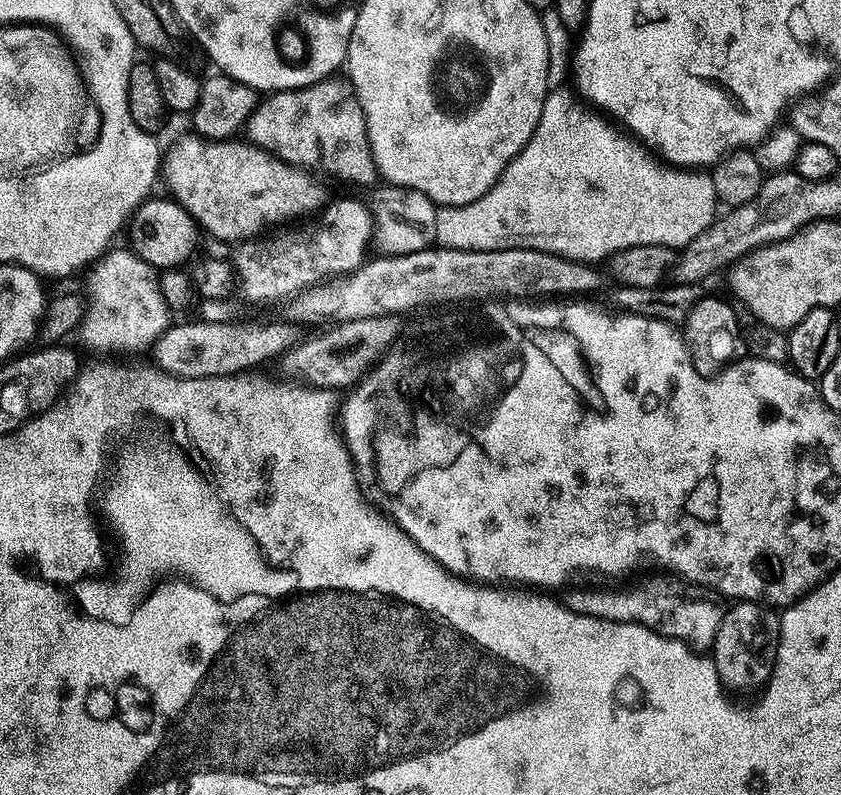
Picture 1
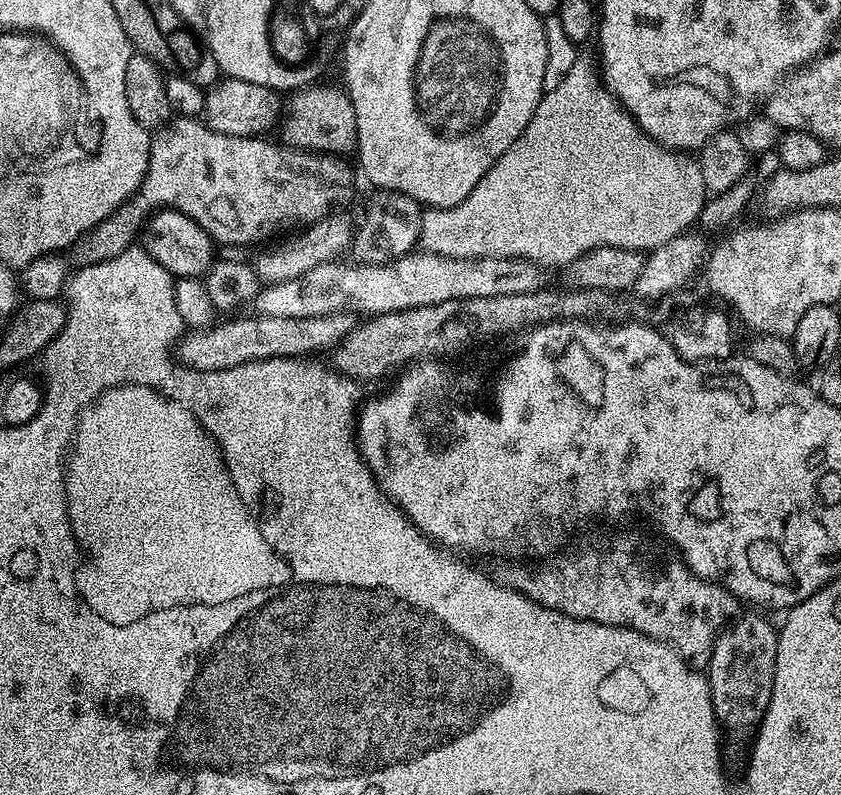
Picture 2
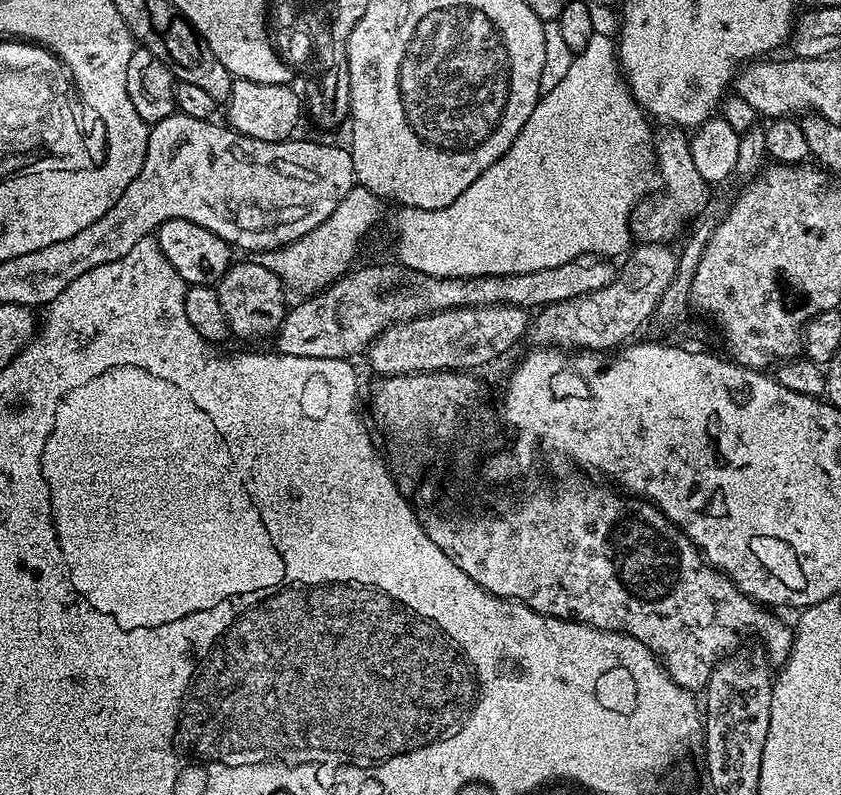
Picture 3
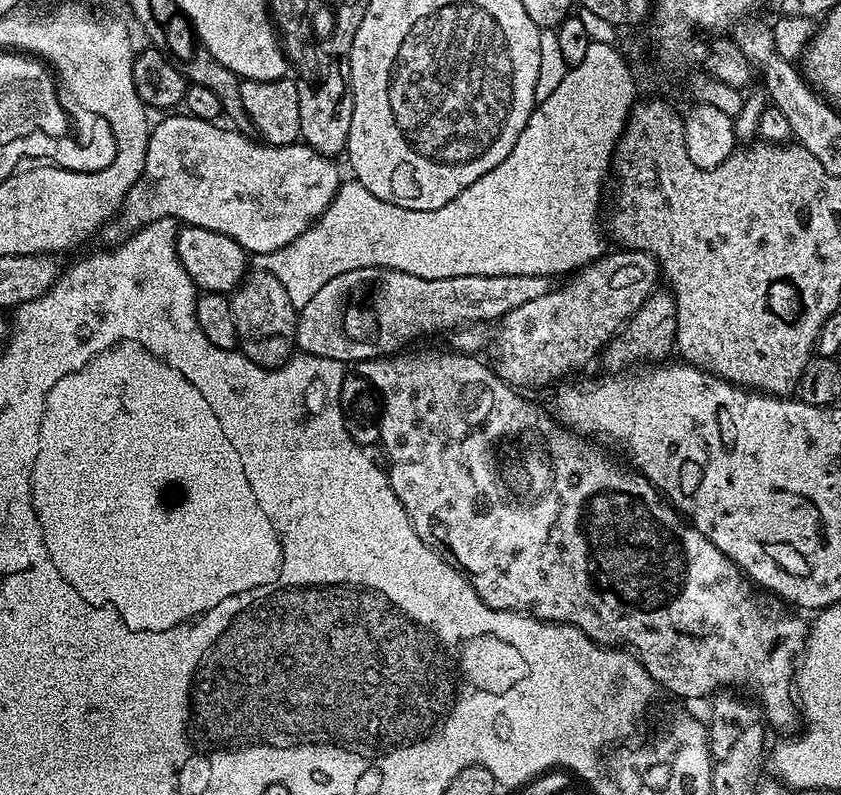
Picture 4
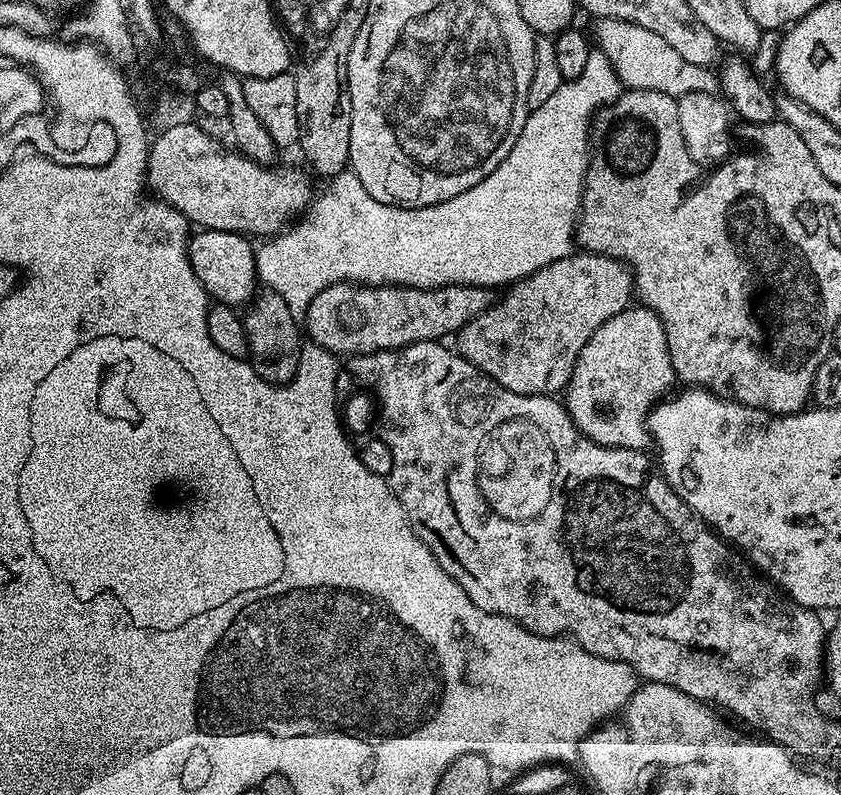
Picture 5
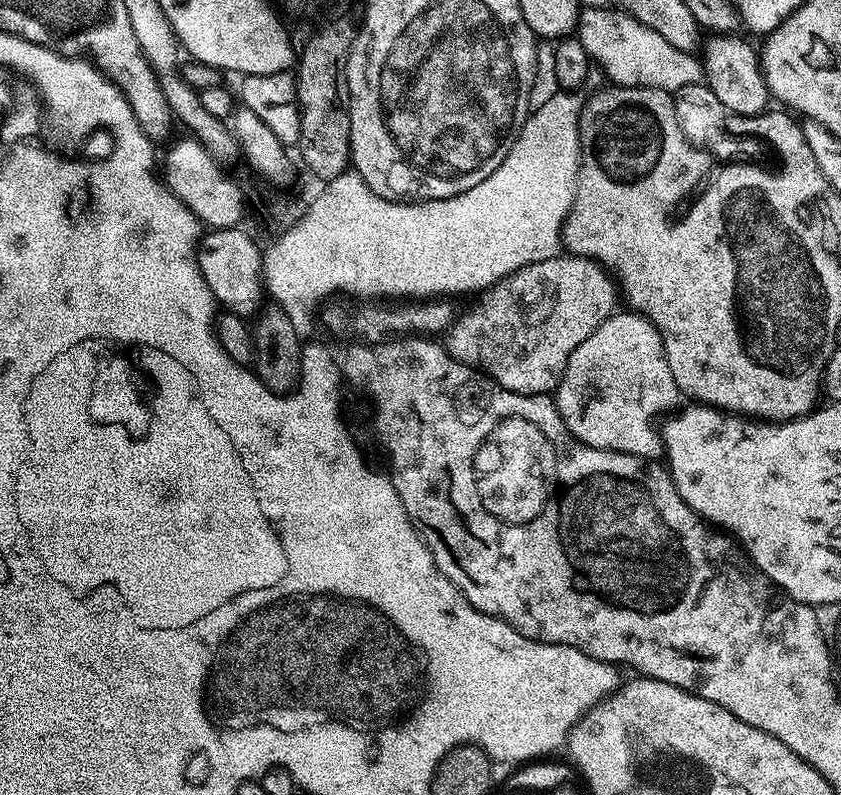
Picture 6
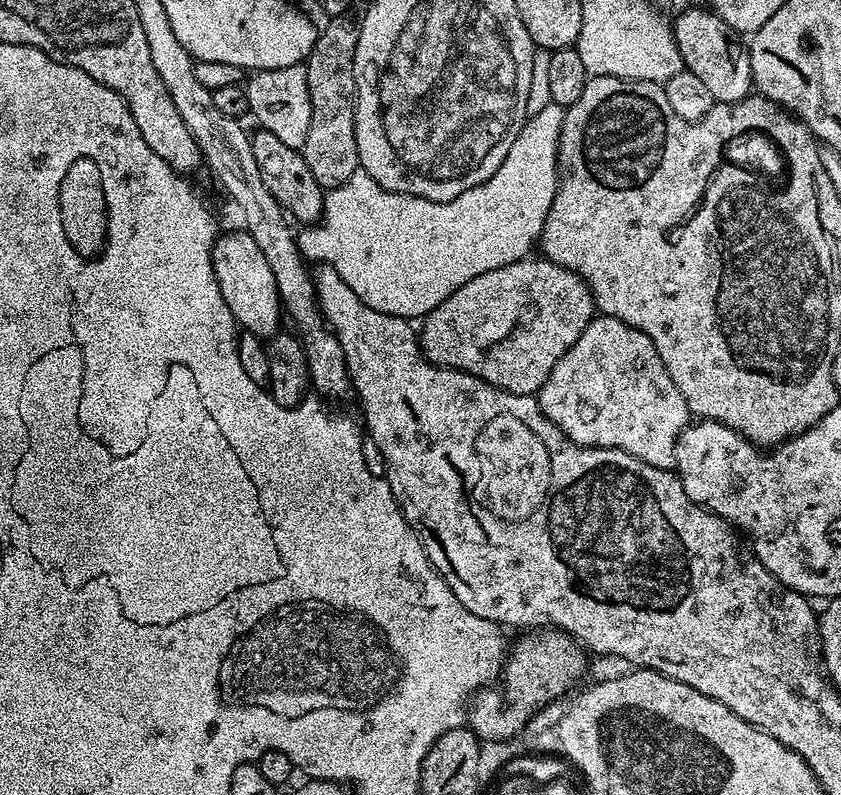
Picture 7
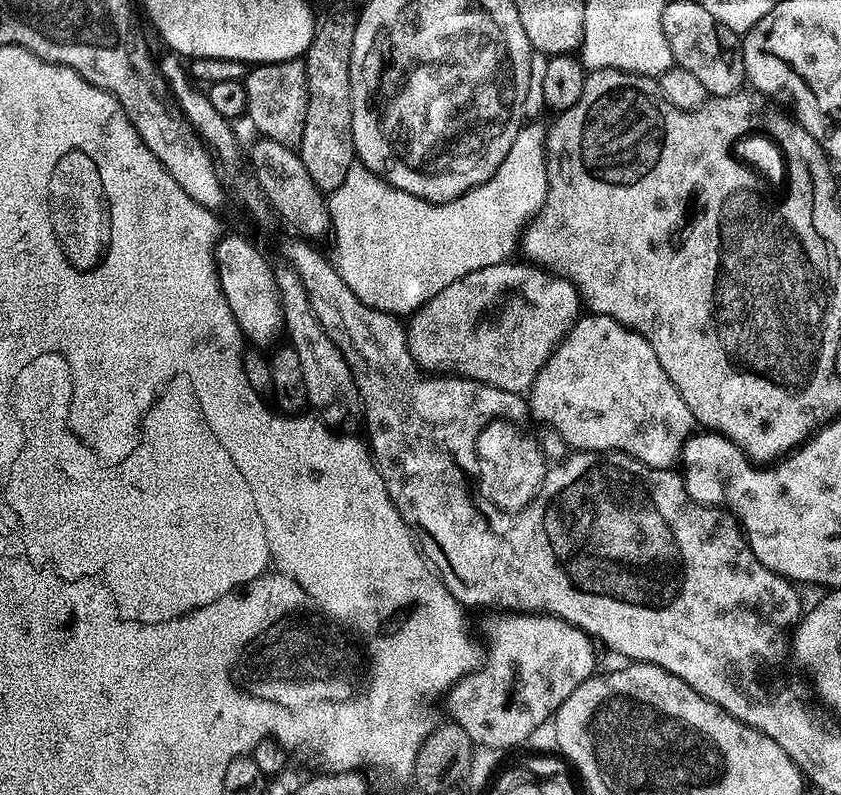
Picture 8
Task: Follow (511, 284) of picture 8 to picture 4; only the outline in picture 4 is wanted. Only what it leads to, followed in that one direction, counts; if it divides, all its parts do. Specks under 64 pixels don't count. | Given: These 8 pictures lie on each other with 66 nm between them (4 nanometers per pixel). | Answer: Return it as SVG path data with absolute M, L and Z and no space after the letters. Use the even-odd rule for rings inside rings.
M631 250L615 251L609 251L600 259L585 264L575 275L565 279L561 288L560 285L553 286L546 294L542 294L542 298L533 298L530 302L523 303L516 310L510 310L504 319L499 321L500 333L497 336L495 333L494 343L490 348L493 360L491 363L497 376L517 390L540 388L543 384L552 384L555 380L578 371L587 360L592 360L595 356L597 359L601 349L658 288L658 265L655 256Z

